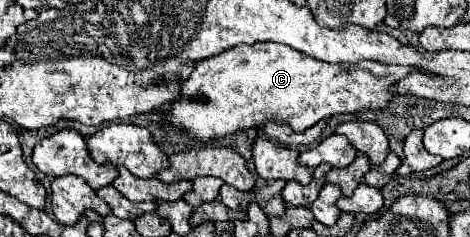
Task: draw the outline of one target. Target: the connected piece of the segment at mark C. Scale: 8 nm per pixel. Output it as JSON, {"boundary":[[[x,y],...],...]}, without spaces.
{"boundary":[[[280,43],[234,45],[220,55],[198,61],[194,73],[182,83],[182,97],[166,111],[166,121],[188,131],[200,141],[260,127],[270,117],[304,131],[322,119],[362,109],[386,109],[396,97],[392,87],[410,75],[414,67],[362,61],[346,69],[340,63],[324,63]]]}

